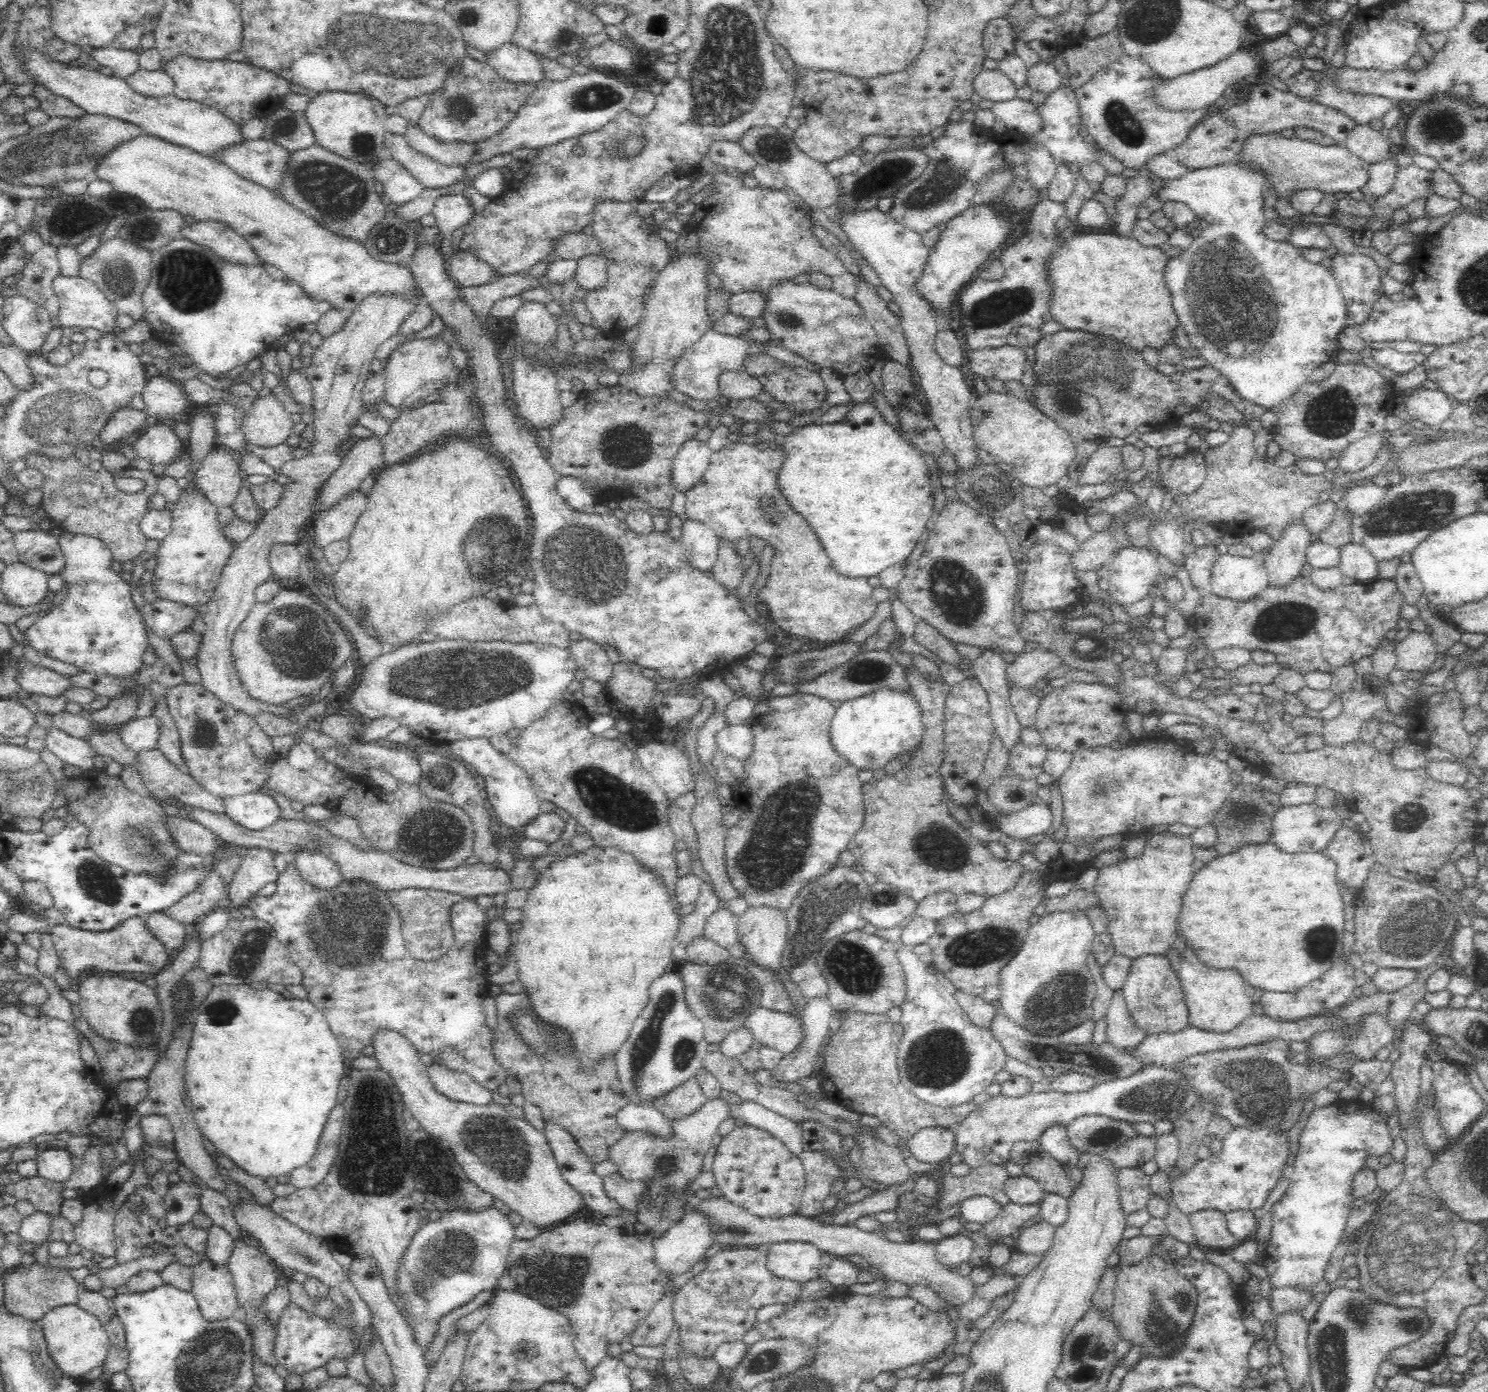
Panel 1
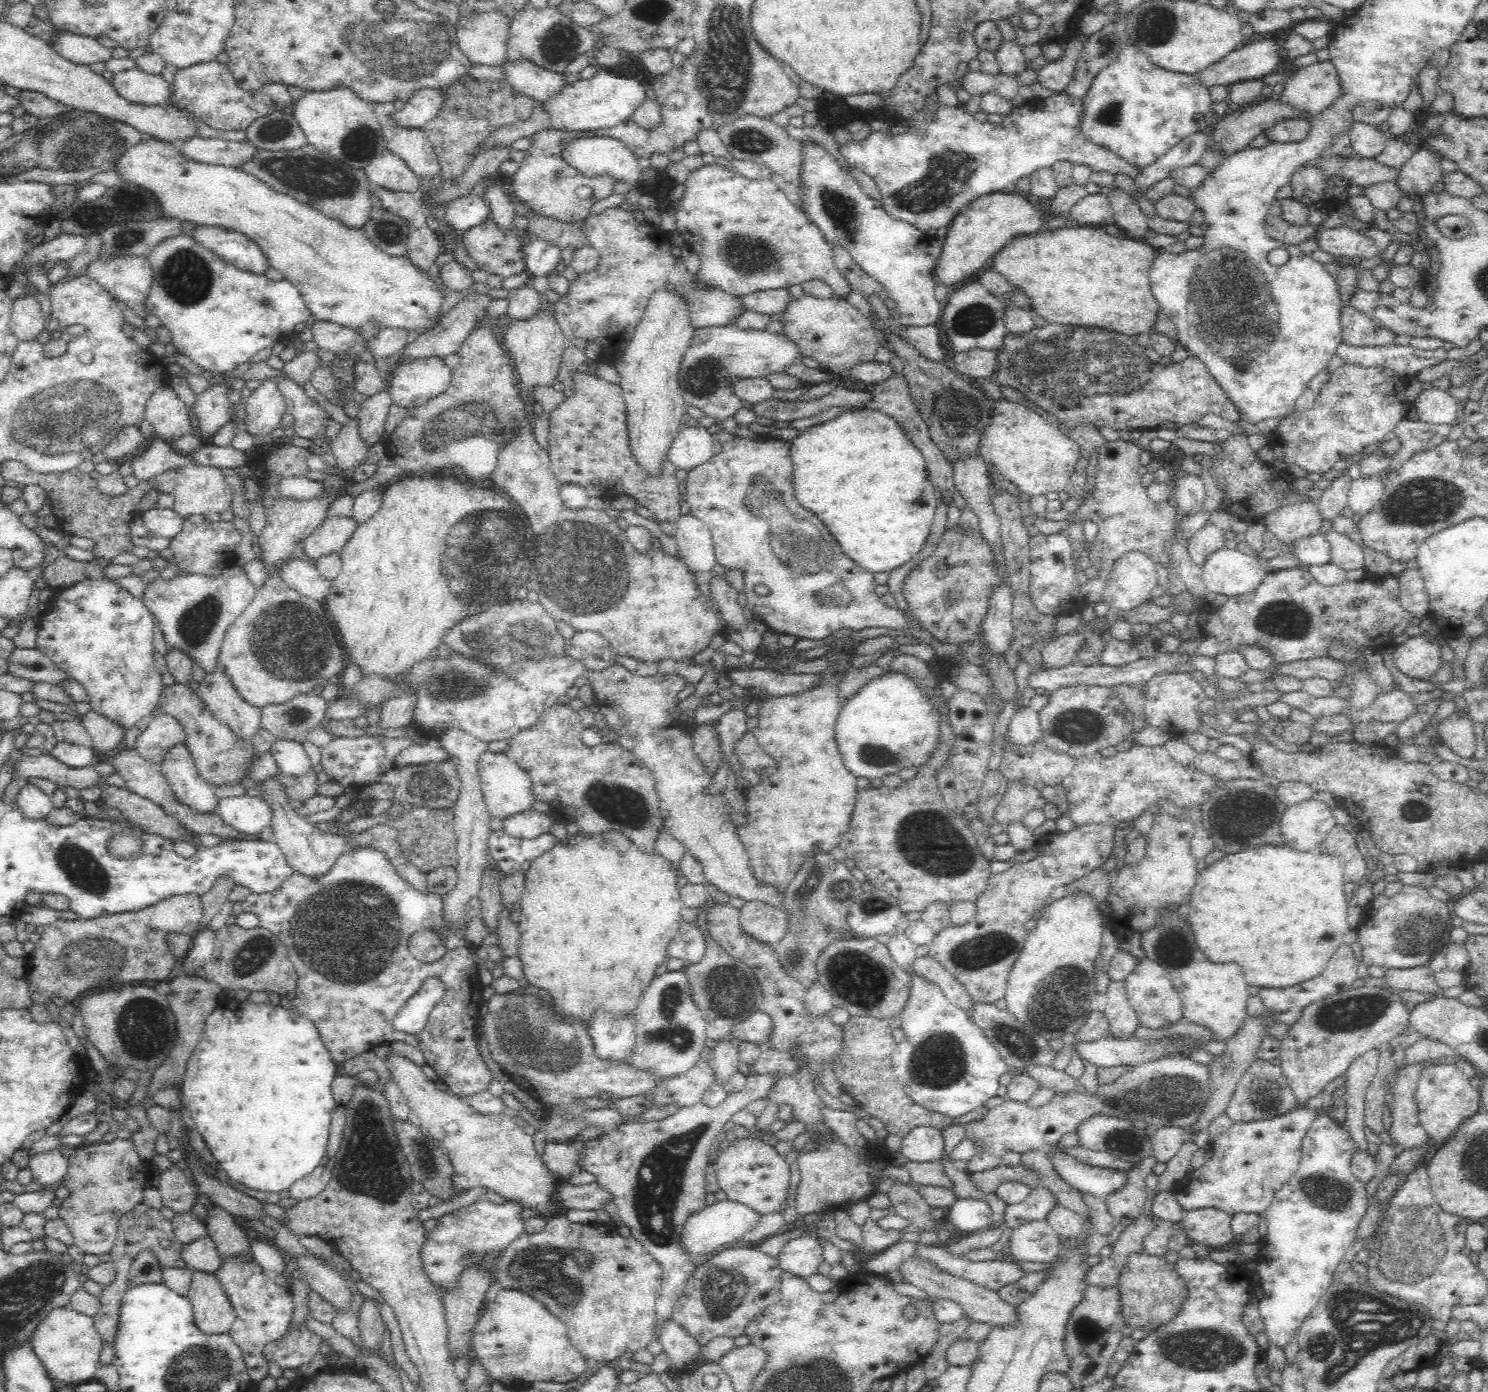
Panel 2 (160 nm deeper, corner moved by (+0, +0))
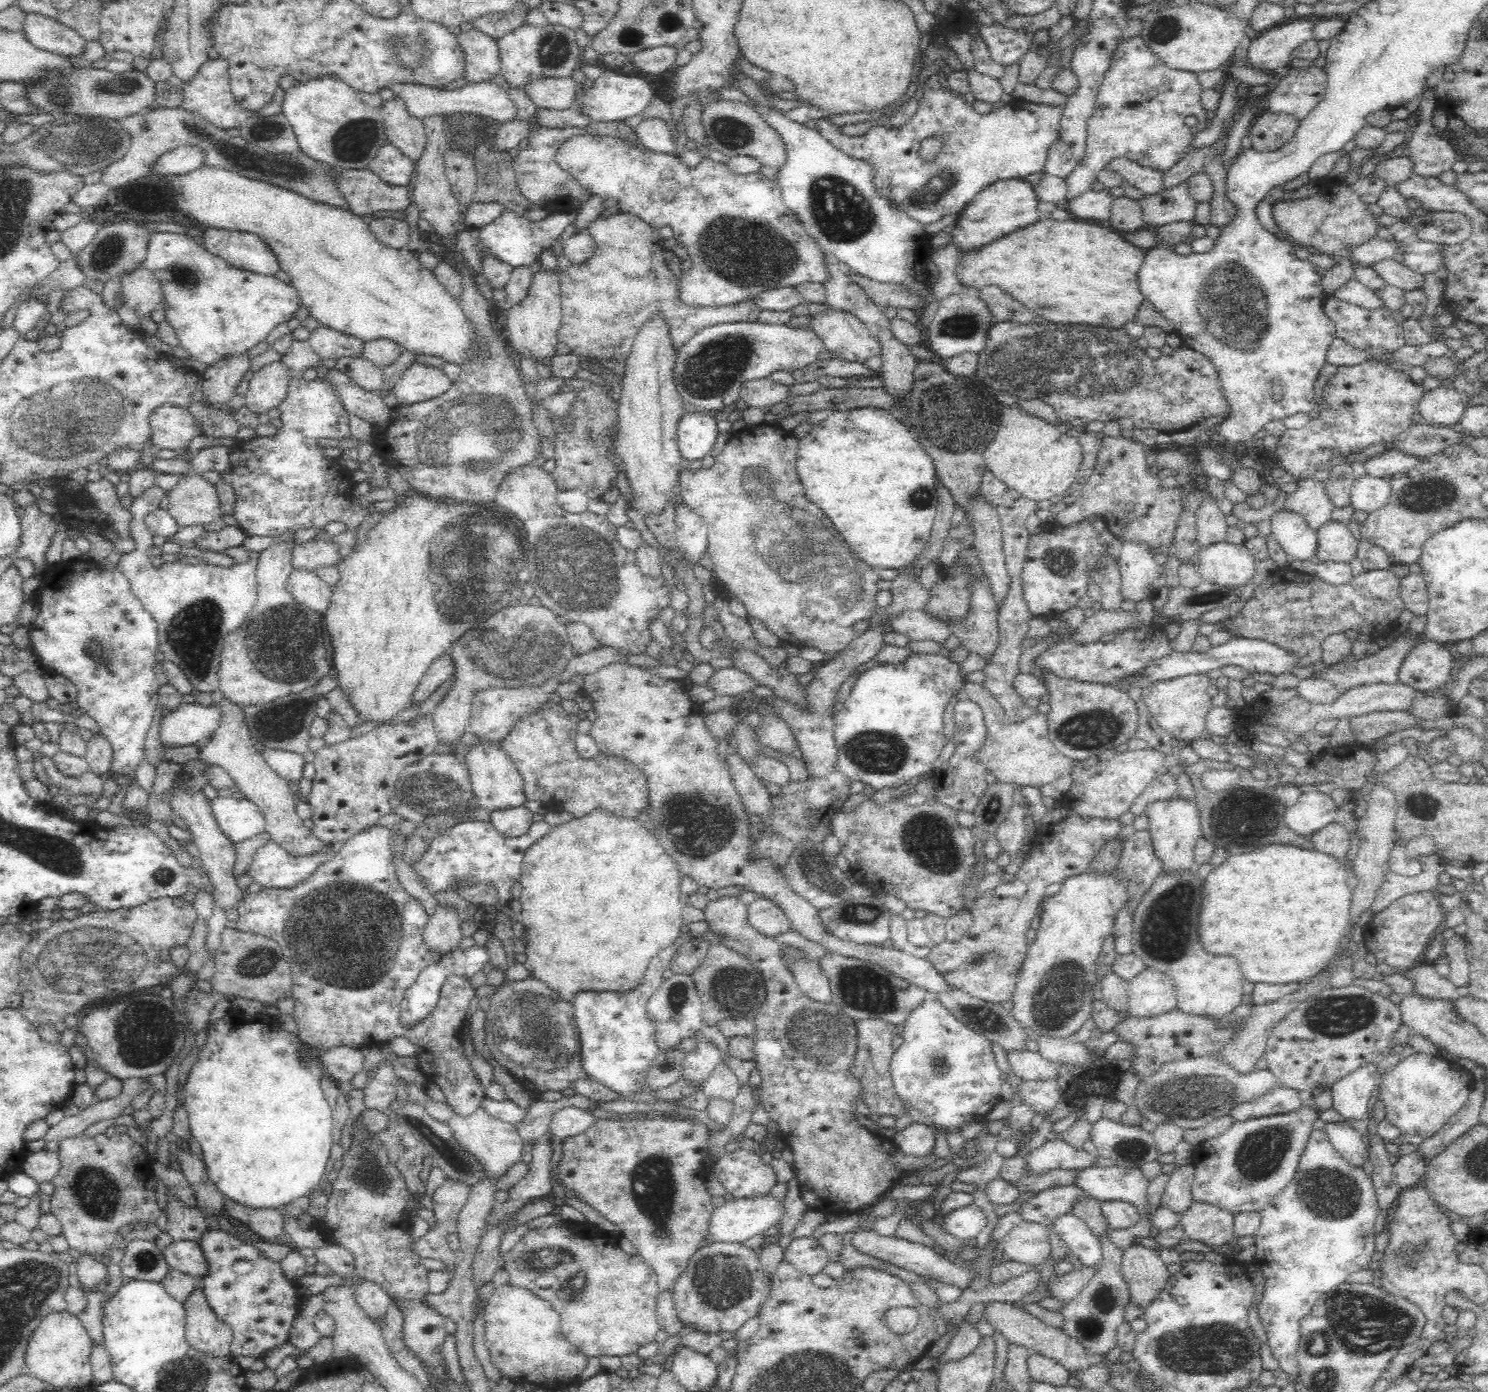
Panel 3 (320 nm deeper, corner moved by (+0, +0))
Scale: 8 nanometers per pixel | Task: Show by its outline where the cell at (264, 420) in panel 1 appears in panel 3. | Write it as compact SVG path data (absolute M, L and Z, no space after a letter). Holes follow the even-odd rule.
M274 361L254 373L245 392L245 407L255 415L278 408L286 398L291 373L281 361Z

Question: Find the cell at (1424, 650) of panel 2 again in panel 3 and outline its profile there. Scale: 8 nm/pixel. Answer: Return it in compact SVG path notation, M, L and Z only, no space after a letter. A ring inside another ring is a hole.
M1423 640L1412 646L1402 659L1399 681L1414 690L1434 691L1448 684L1453 660L1444 644Z

